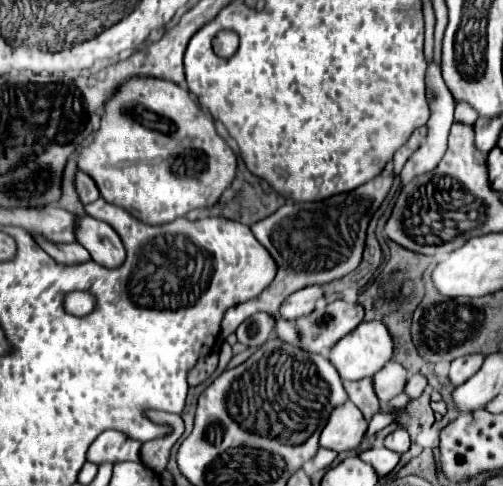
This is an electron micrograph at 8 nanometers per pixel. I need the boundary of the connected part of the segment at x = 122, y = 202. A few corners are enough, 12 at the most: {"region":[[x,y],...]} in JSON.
{"region":[[133,76],[77,168],[145,224],[217,204],[237,160],[189,90]]}

